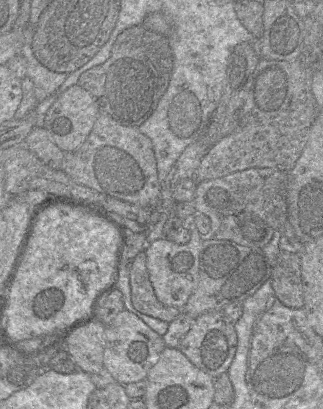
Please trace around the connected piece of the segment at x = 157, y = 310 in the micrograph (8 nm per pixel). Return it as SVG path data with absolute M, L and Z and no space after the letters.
M141 251L131 264L132 304L139 312L170 323L182 313L182 309L167 306L157 299L149 279L146 258L145 251Z

